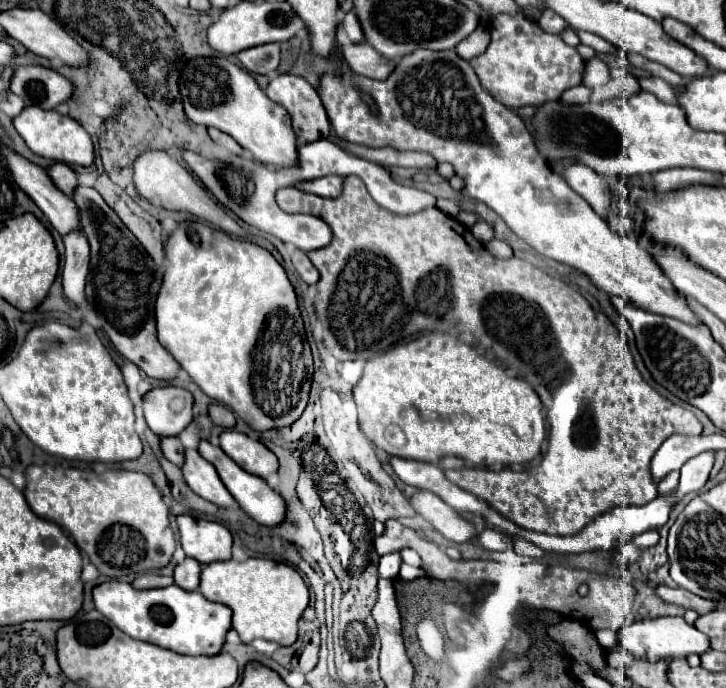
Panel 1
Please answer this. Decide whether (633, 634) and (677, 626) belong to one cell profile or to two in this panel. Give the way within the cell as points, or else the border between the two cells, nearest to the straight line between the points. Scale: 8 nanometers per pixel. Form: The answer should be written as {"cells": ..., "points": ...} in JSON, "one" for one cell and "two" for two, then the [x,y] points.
{"cells":"one","points":[[655,634]]}

